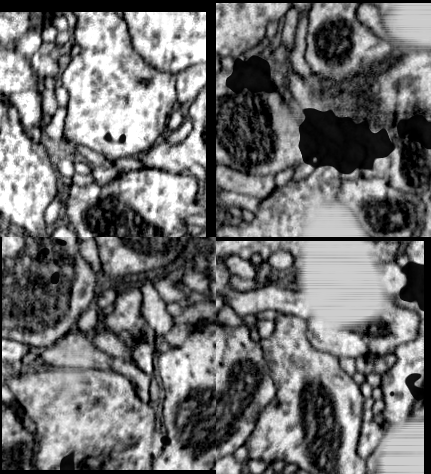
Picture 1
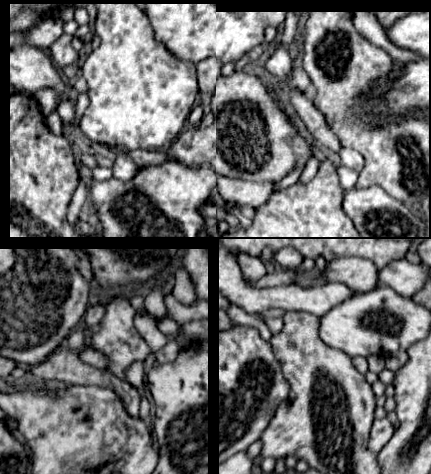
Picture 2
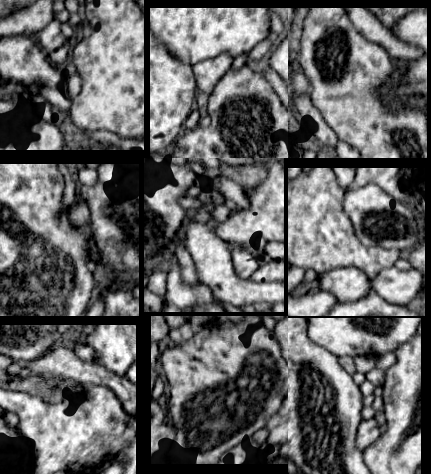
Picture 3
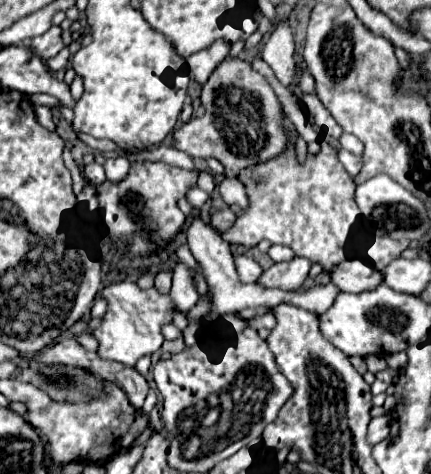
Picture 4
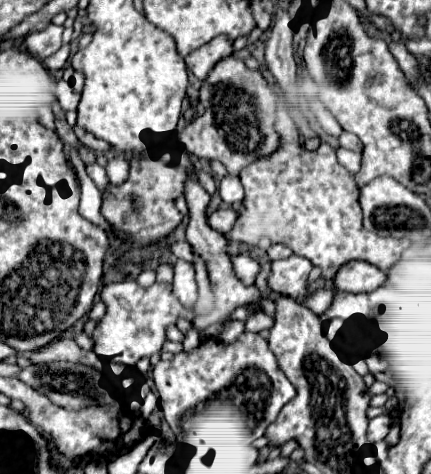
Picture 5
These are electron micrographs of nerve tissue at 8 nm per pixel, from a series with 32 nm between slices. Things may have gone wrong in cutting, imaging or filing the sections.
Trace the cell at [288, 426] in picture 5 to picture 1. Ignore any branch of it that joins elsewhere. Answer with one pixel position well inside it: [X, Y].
[316, 422]

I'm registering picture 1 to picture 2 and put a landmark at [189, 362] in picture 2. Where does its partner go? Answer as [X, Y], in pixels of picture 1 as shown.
[198, 346]

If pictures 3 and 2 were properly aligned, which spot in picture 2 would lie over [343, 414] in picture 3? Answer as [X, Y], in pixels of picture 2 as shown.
[356, 414]

